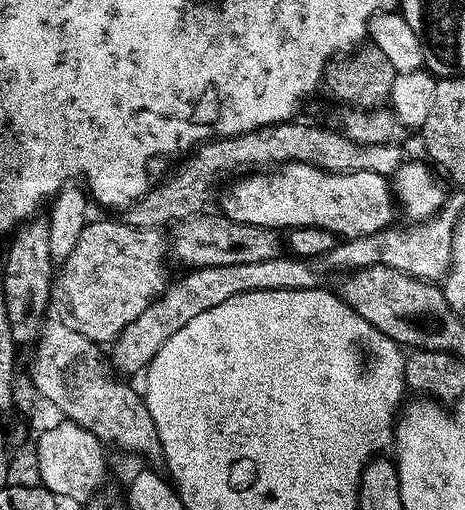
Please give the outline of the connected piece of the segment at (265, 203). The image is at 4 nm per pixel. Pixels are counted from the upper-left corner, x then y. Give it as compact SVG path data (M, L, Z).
M282 164L279 170L257 170L242 175L225 193L222 191L220 211L240 224L263 226L274 230L322 228L338 238L375 234L394 223L395 197L390 181L370 172L325 172L310 164Z

